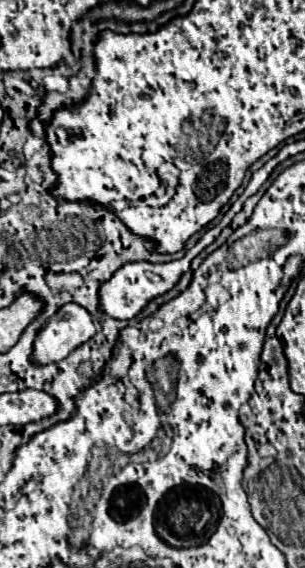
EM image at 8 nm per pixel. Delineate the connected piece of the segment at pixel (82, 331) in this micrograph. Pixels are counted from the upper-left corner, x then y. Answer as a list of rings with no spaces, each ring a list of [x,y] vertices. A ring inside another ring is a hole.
[[[64,304],[48,324],[38,332],[34,342],[34,362],[50,364],[66,358],[80,344],[88,342],[98,332],[98,326],[82,306]]]

